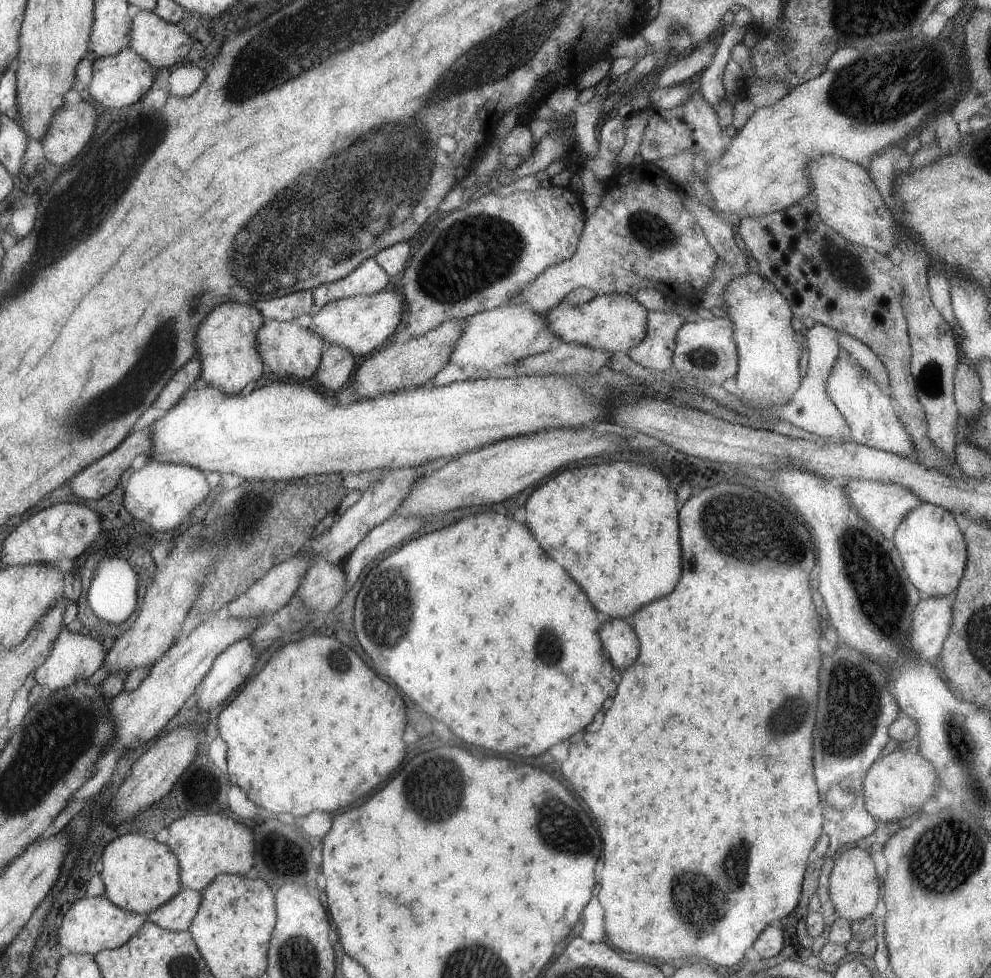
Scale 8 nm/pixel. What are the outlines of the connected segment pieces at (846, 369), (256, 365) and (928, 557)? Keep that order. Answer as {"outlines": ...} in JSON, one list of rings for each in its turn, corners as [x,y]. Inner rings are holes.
{"outlines":[[[[840,360],[833,366],[826,380],[826,389],[828,396],[849,424],[851,438],[855,443],[916,460],[916,448],[910,434],[898,420],[894,400],[887,391],[878,387],[861,366],[852,366],[851,363]]],[[[226,302],[216,306],[196,331],[197,354],[170,377],[153,406],[158,410],[170,410],[199,378],[227,395],[239,395],[250,382],[256,382],[266,367],[256,344],[256,335],[264,321],[265,318],[253,305]]],[[[931,503],[920,504],[902,518],[893,542],[901,555],[907,577],[920,593],[944,598],[959,588],[968,562],[968,548],[966,538],[950,510]]]]}

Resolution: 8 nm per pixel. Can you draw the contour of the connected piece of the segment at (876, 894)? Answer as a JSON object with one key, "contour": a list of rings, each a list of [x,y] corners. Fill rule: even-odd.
{"contour":[[[860,847],[850,848],[835,861],[835,865],[829,876],[829,899],[834,906],[836,917],[854,922],[864,920],[879,911],[882,884],[876,871],[874,860],[868,852]]]}

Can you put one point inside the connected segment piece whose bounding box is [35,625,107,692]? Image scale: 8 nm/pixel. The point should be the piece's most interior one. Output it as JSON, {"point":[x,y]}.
{"point":[74,657]}

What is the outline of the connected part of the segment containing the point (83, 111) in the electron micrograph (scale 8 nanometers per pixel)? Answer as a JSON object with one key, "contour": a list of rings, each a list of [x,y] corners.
{"contour":[[[88,101],[62,105],[52,118],[42,146],[52,164],[68,164],[92,140],[96,128],[96,110]]]}

